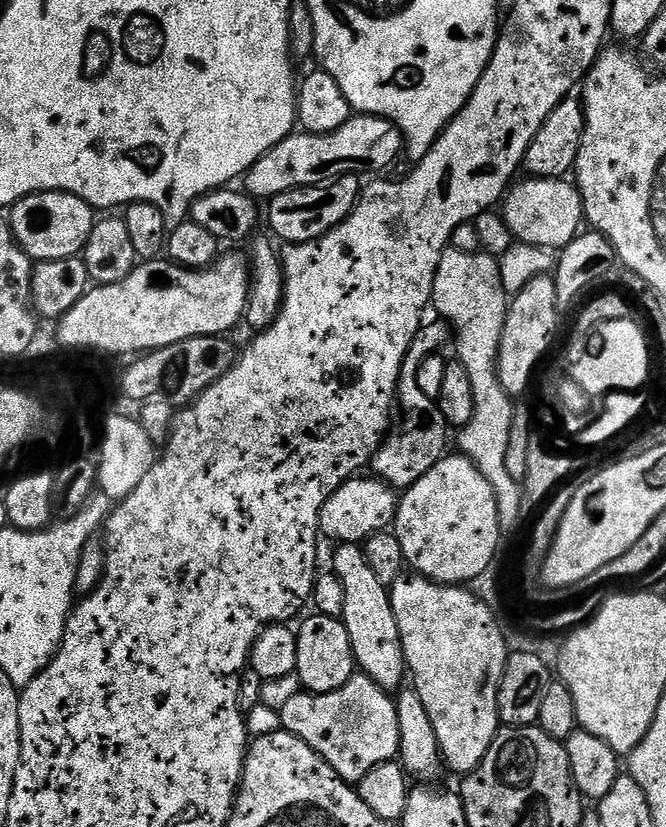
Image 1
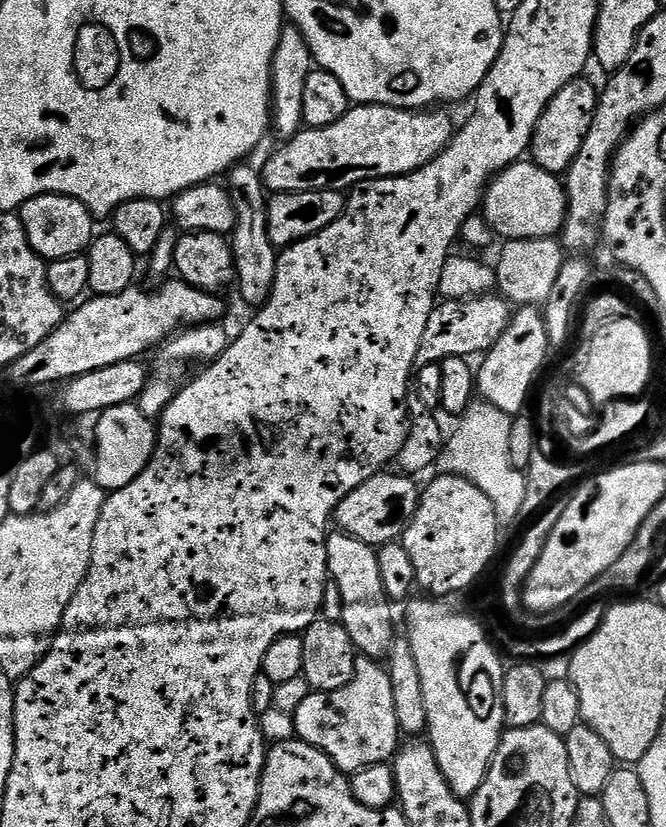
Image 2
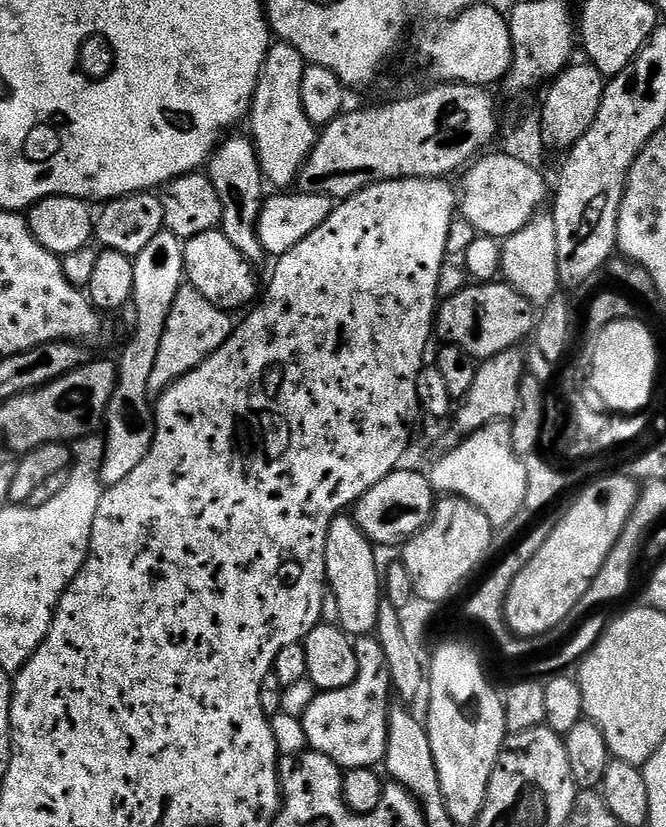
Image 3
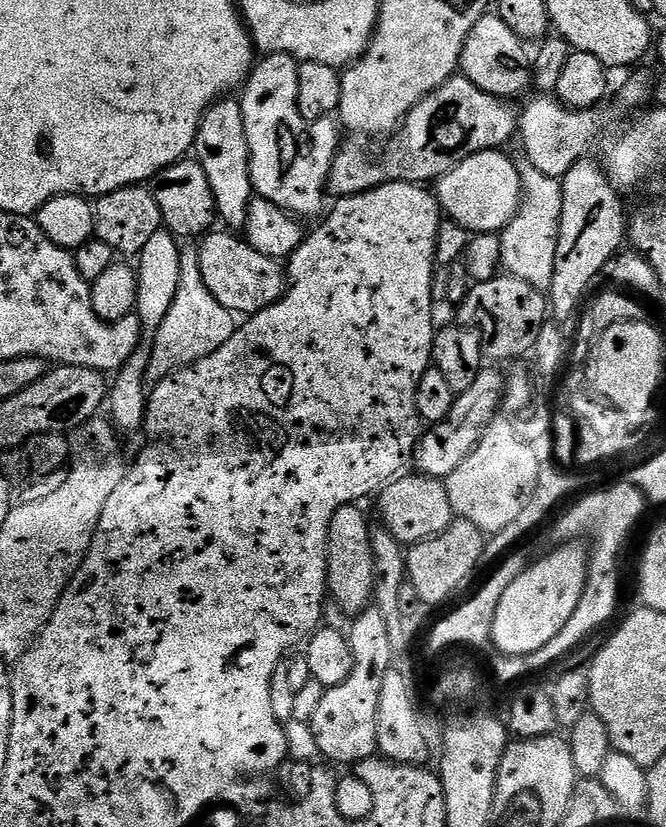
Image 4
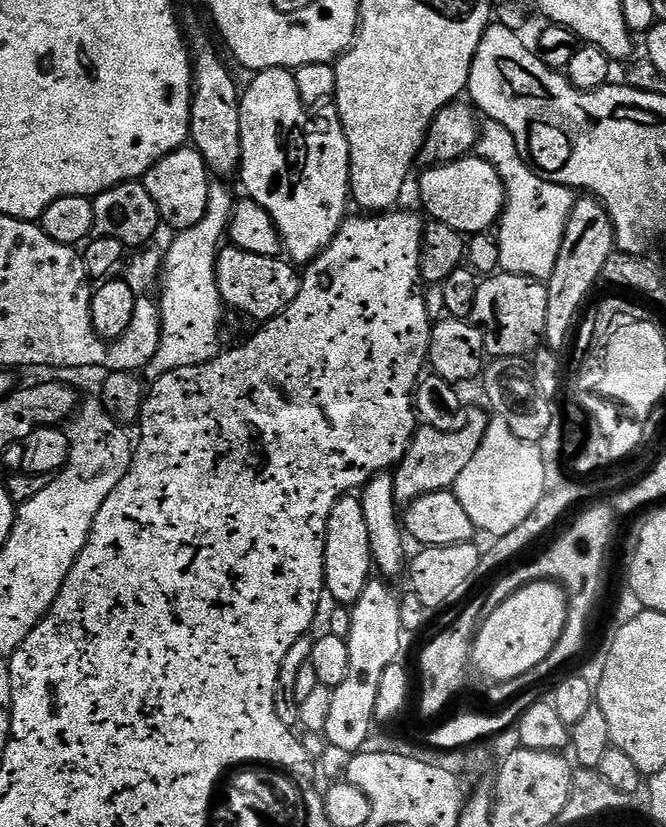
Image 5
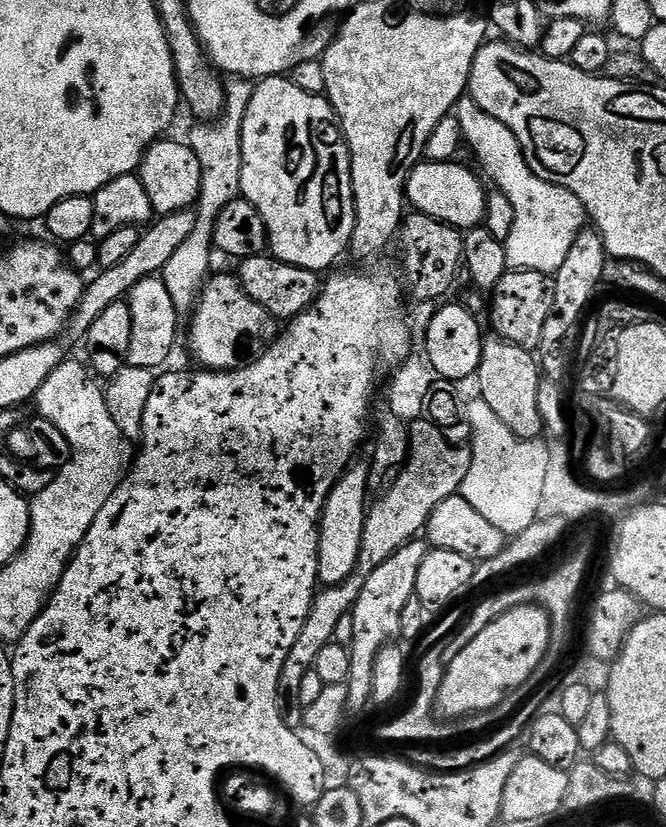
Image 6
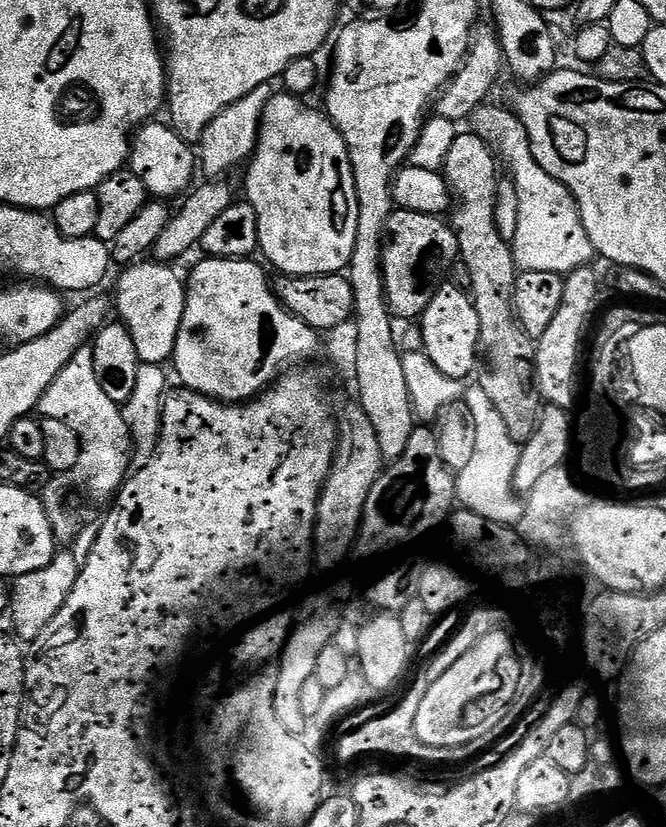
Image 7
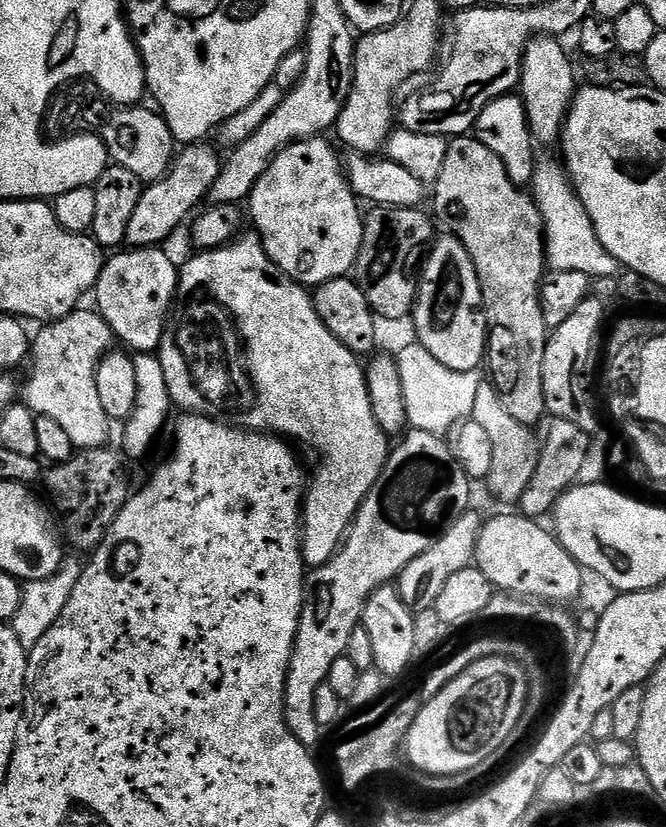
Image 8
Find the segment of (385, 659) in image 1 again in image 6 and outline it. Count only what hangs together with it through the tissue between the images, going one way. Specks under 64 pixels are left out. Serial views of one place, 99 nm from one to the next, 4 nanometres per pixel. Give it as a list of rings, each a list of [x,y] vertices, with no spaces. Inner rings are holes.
[[[353,463],[341,476],[324,503],[324,512],[320,515],[320,549],[318,550],[318,580],[321,585],[335,586],[344,584],[356,572],[356,563],[362,550],[364,521],[368,518],[370,507],[370,489],[367,463]]]

